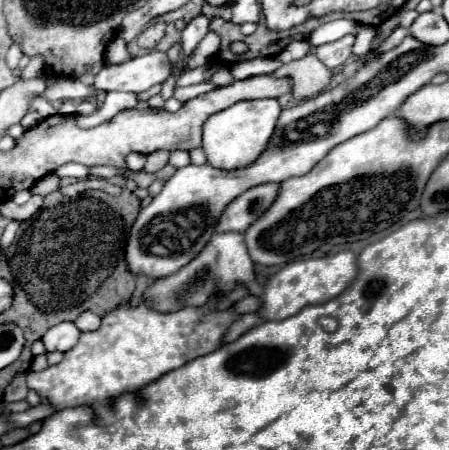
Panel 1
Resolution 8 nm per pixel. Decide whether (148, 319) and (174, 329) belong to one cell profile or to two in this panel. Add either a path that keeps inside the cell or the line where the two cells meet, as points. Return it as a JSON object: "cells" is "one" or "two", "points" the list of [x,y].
{"cells":"one","points":[[167,330]]}

